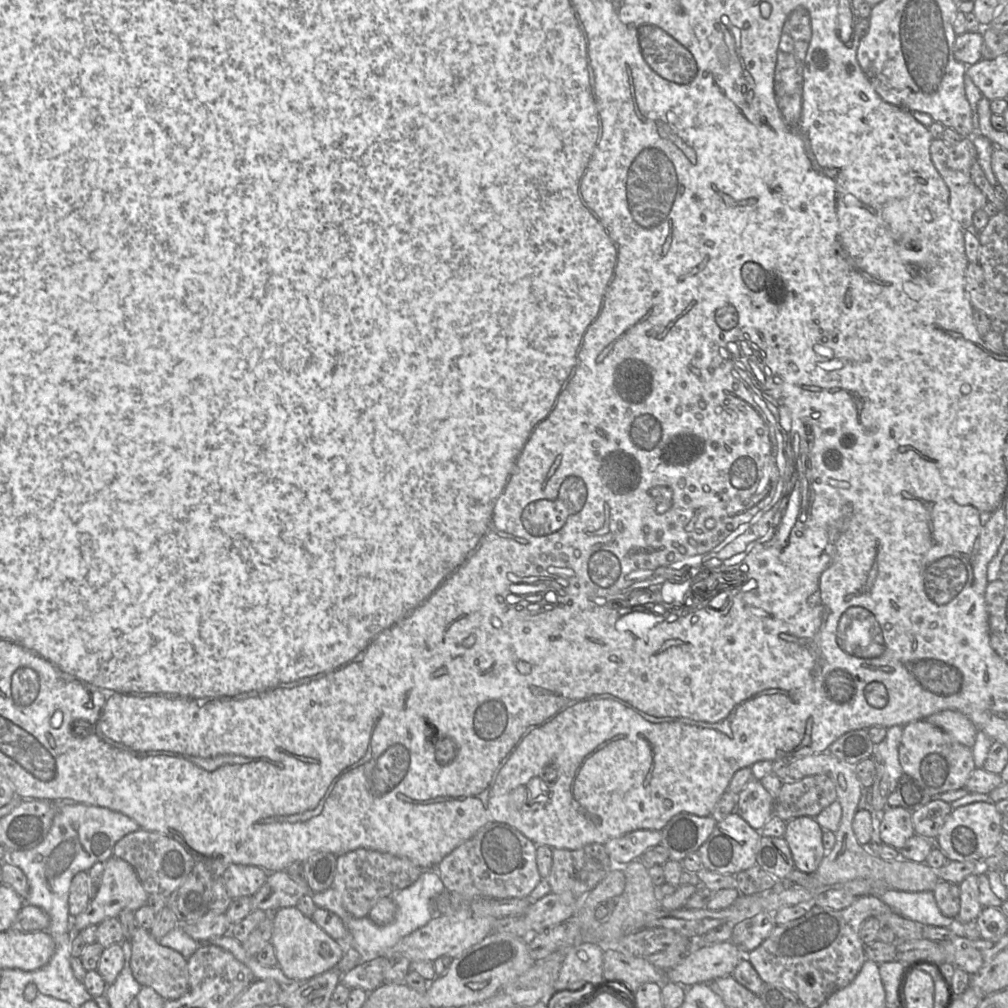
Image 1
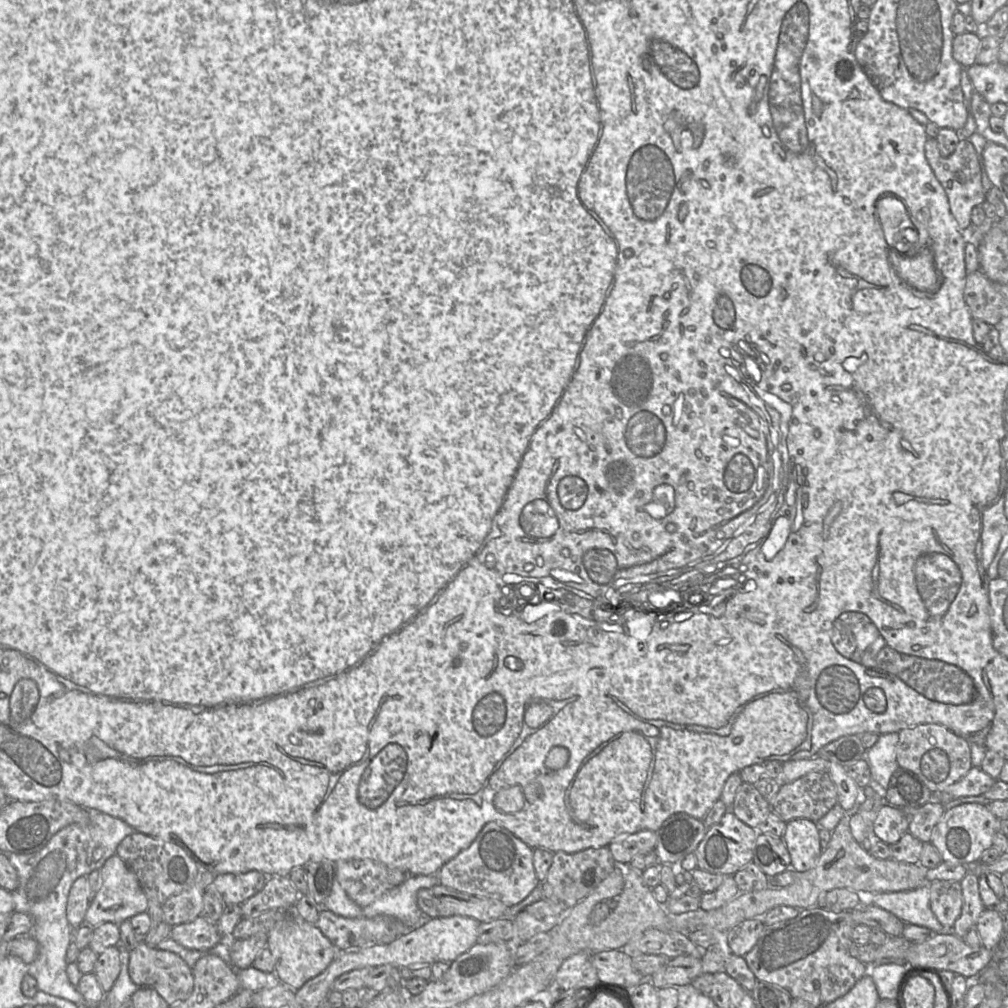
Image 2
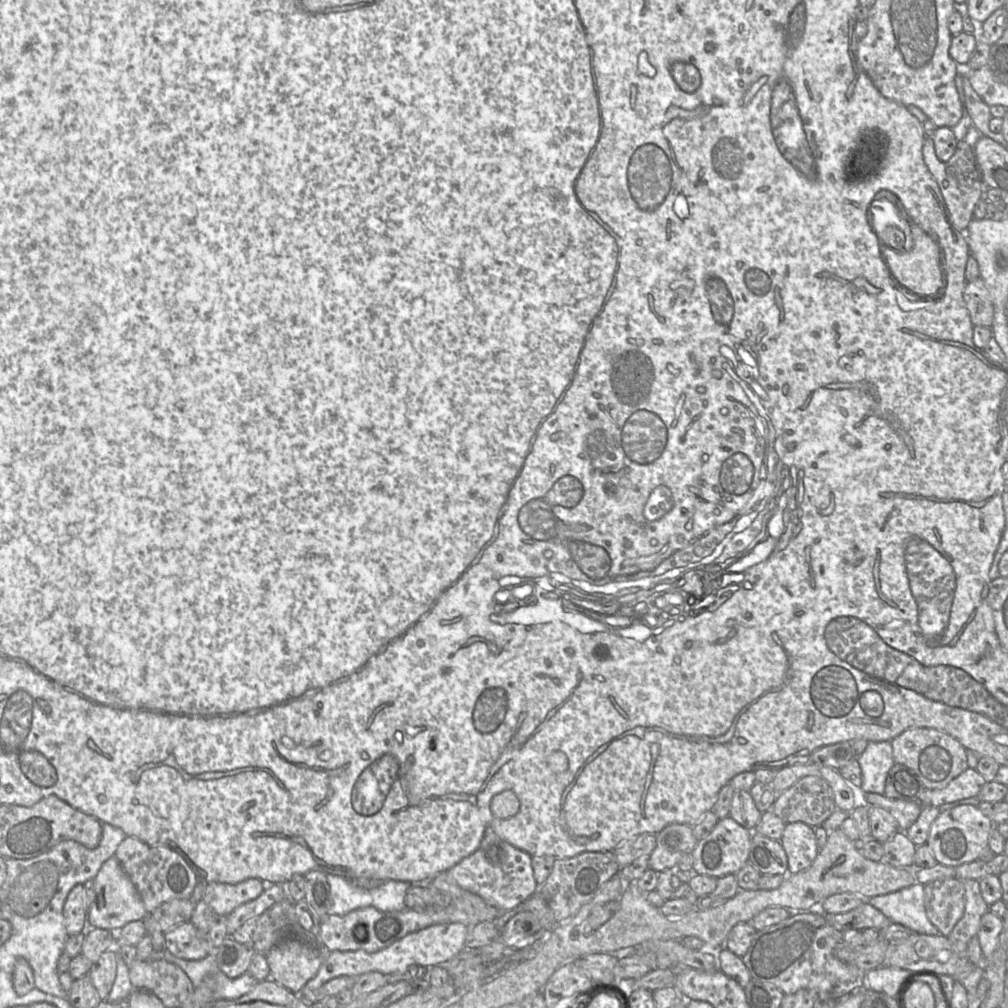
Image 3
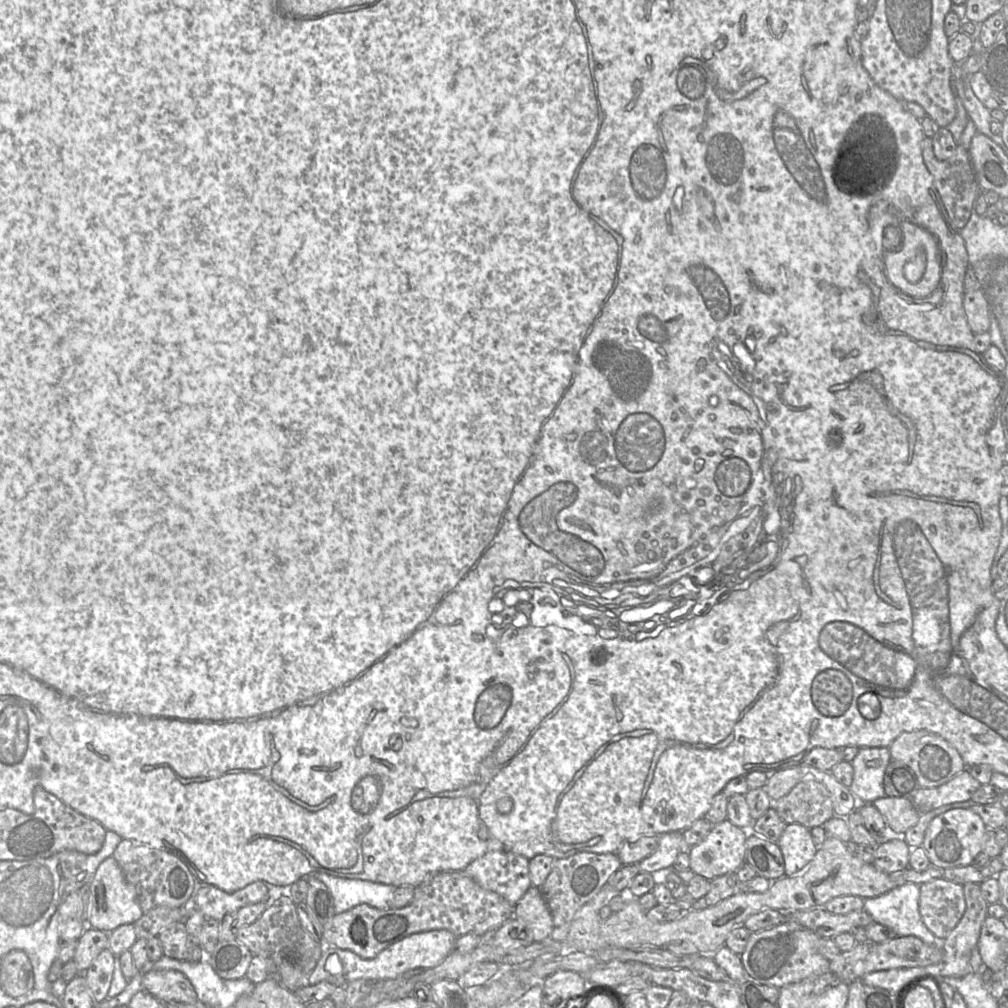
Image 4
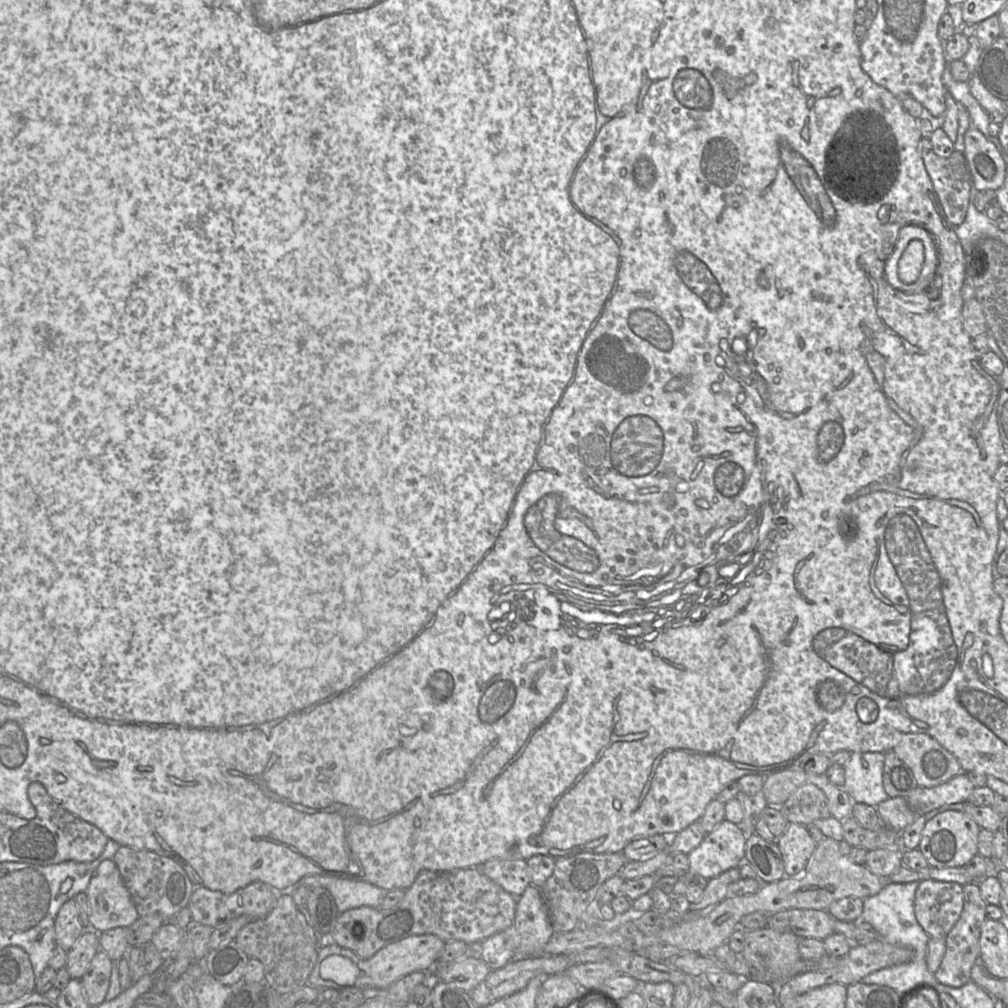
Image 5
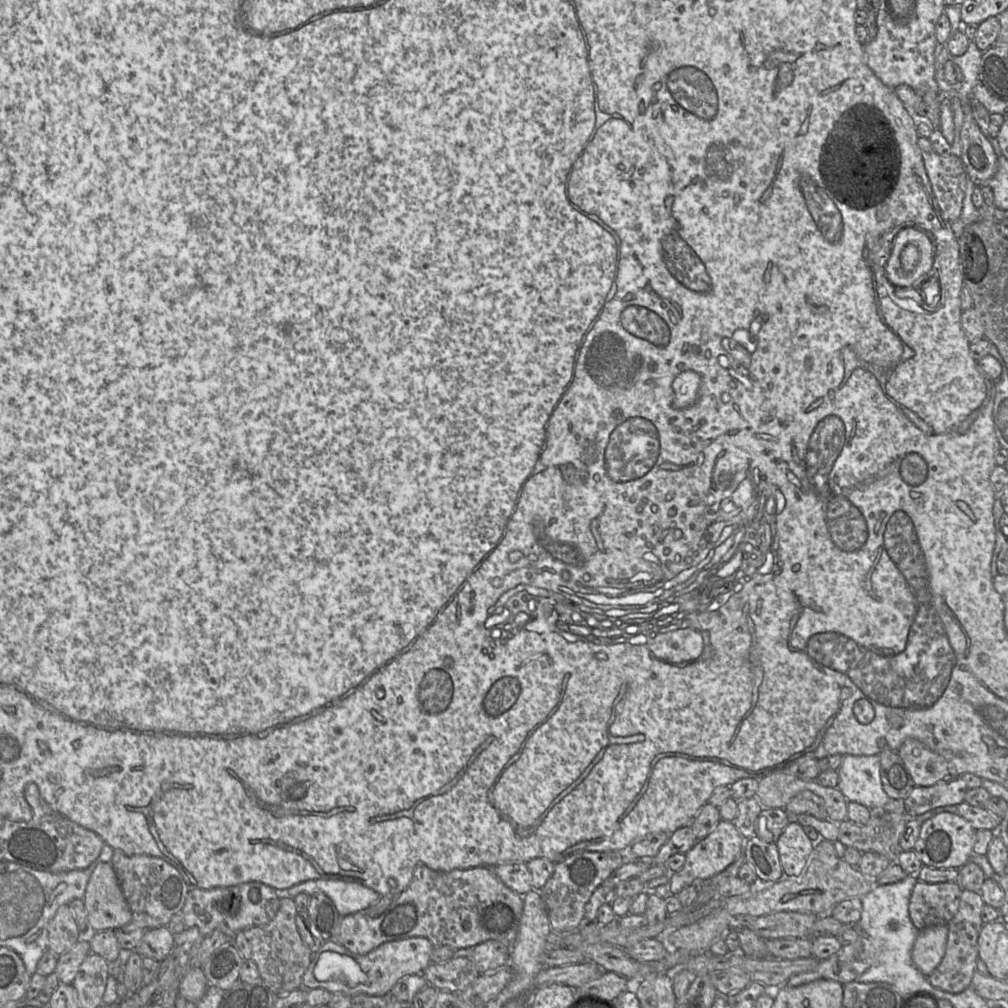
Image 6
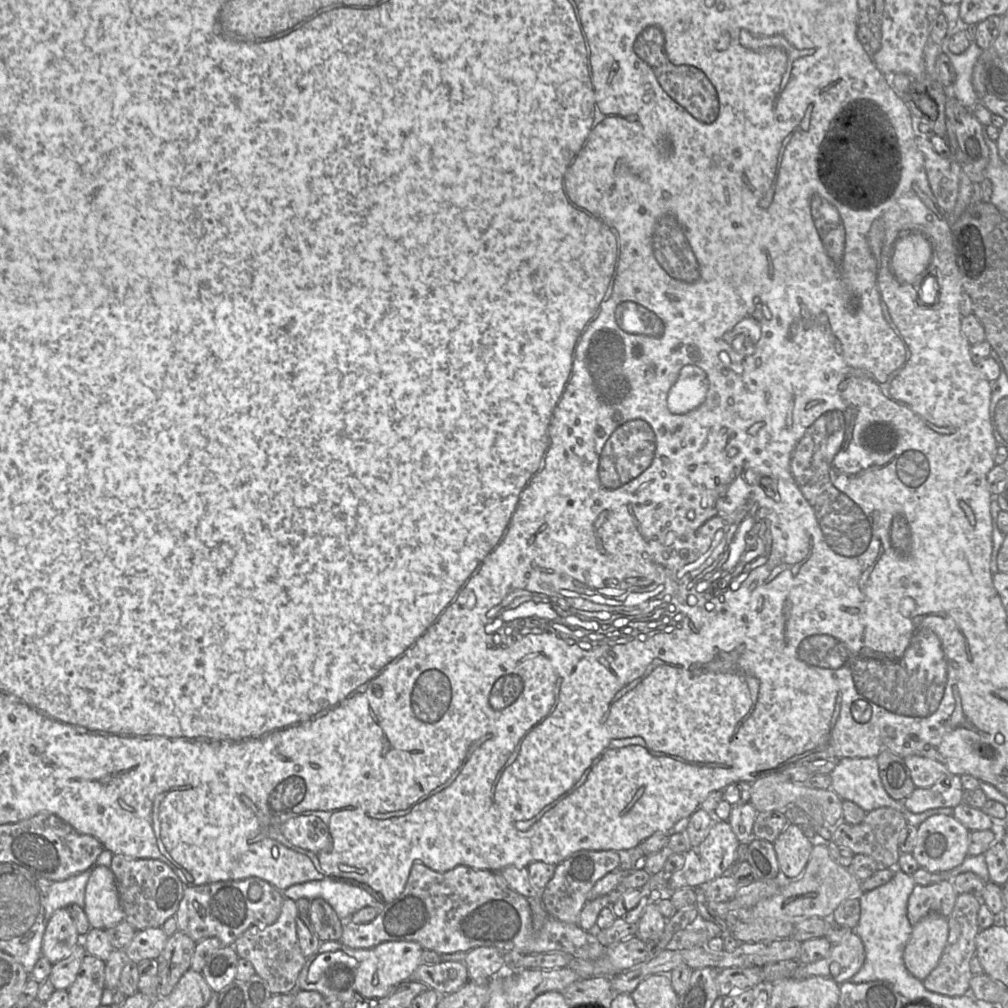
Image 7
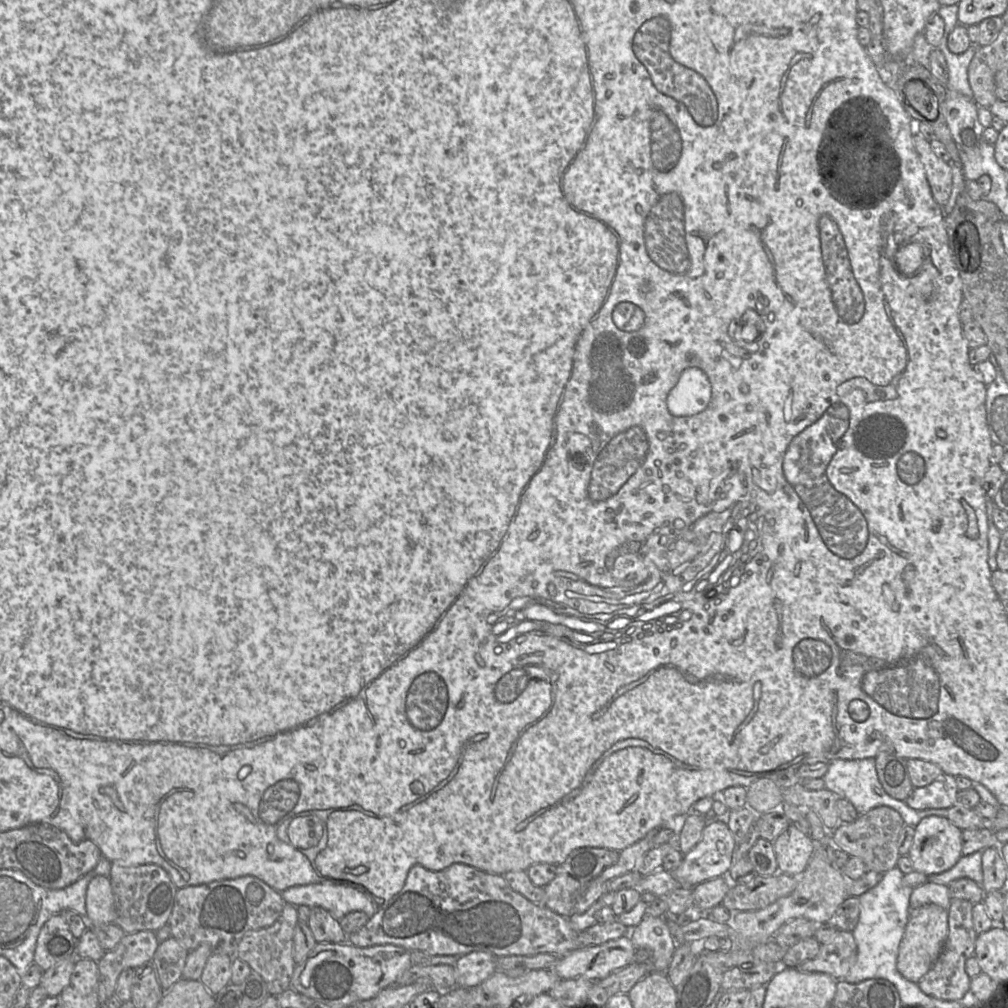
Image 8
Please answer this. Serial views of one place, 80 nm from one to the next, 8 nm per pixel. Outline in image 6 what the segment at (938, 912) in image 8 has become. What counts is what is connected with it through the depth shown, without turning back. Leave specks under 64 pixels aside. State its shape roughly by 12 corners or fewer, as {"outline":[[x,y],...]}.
{"outline":[[947,924],[919,930],[911,958],[930,975],[946,951]]}

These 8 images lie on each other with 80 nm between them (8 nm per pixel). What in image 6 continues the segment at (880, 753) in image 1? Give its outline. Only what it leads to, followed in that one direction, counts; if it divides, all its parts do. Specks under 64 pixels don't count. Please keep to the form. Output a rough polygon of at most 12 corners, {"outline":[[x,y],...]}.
{"outline":[[843,755],[838,789],[849,802],[883,811],[879,755]]}

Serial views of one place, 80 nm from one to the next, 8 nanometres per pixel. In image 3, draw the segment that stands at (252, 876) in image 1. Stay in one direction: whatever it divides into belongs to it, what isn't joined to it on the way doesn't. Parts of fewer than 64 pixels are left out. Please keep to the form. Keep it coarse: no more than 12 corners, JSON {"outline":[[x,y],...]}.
{"outline":[[255,877],[210,882],[203,900],[227,916],[257,898],[266,885]]}

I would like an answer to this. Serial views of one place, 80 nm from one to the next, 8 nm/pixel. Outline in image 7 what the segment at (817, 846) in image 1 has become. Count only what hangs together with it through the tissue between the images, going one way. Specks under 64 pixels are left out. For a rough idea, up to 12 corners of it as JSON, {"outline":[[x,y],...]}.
{"outline":[[788,824],[773,842],[782,880],[804,872],[816,841]]}

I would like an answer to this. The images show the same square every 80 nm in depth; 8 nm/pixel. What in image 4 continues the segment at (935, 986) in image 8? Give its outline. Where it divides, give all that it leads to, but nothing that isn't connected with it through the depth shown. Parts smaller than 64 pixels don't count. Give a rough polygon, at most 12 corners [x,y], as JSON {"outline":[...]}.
{"outline":[[980,884],[963,888],[965,912],[940,940],[942,977],[971,972],[989,904]]}

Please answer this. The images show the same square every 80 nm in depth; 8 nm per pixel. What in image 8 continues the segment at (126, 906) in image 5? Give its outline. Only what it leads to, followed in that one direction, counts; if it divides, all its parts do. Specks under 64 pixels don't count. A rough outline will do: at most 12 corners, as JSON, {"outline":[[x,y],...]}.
{"outline":[[97,875],[86,891],[90,925],[114,923],[110,878]]}

